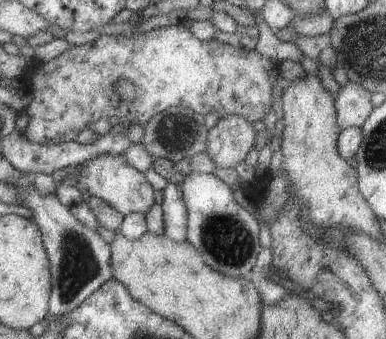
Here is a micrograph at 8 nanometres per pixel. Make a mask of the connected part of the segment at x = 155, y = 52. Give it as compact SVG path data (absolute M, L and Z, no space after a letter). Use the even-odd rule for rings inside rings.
M181 24L158 27L147 32L135 33L130 37L101 34L91 42L71 45L48 62L38 61L35 66L31 66L27 82L31 84L32 99L22 110L28 117L28 125L21 134L32 143L66 143L73 141L80 131L88 128L88 124L97 122L99 118L107 120L111 116L117 116L124 124L132 121L132 124L144 126L155 113L172 106L189 107L193 112L203 116L208 112L216 112L219 118L228 114L238 114L252 123L262 119L269 106L273 104L271 83L277 76L278 64L257 54L254 49L234 48L214 38L199 40ZM121 77L133 83L135 98L131 102L122 101L112 89L113 83Z

